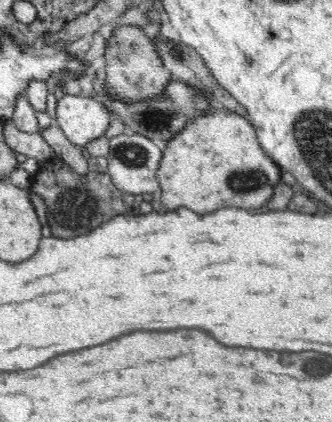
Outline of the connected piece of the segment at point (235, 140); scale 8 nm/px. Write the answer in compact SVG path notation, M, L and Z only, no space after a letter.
M211 107L211 113L193 117L181 133L177 133L171 141L163 145L163 159L157 171L161 183L159 197L165 205L165 211L177 211L179 207L187 207L199 215L203 215L203 211L213 213L219 207L263 207L275 195L281 173L281 167L259 145L257 131L247 117L231 113L229 109Z

